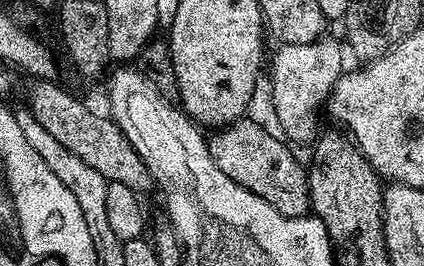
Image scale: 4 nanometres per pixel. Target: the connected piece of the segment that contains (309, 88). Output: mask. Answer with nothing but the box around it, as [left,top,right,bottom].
[270,36,345,143]

